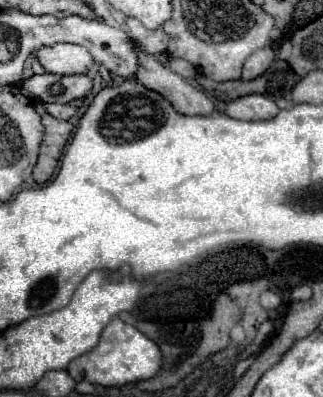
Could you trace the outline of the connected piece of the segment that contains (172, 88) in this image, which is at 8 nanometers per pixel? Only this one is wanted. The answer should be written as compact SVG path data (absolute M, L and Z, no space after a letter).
M138 50L140 68L136 78L150 90L162 94L174 108L182 114L190 116L208 116L214 112L214 102L196 86L192 86L186 78L178 76L164 64L156 60L156 56L148 56Z

